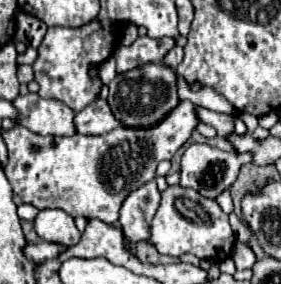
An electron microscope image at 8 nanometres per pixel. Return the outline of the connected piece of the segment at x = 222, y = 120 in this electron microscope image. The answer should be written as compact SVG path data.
M194 106L196 110L196 116L200 122L206 122L210 126L216 128L218 136L224 138L228 136L232 130L234 130L234 118L230 114L220 114L220 112L212 112L212 110L206 110L202 106Z

